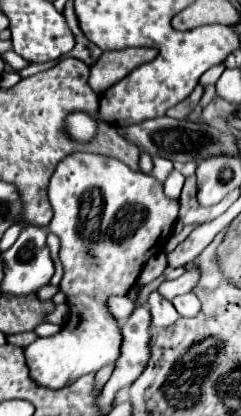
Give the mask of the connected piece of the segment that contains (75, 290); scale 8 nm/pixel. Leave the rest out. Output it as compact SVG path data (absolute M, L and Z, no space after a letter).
M74 154L62 160L48 186L48 198L54 210L54 218L48 224L48 230L60 238L60 262L64 266L64 276L60 282L60 292L66 294L70 318L62 332L34 340L24 348L26 362L30 368L30 376L34 382L48 388L62 388L72 384L76 378L98 372L106 364L116 364L122 348L122 328L120 322L108 310L108 298L112 296L128 296L128 290L134 286L142 266L150 258L150 250L160 242L160 250L168 236L172 234L172 226L178 220L178 202L170 200L162 192L162 184L152 176L130 170L120 160L112 160L98 154Z

